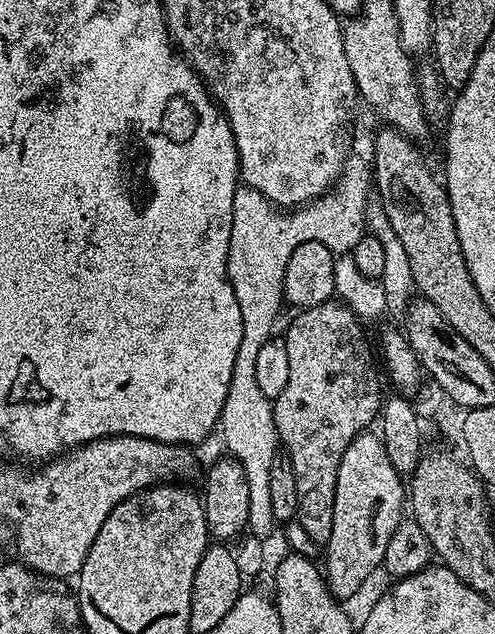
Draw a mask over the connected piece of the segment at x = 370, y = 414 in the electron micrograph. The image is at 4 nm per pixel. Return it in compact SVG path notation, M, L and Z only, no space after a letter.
M331 301L329 303L321 303L315 307L308 307L297 312L298 315L290 323L290 328L284 332L286 340L286 348L288 349L288 385L284 385L284 390L280 392L280 397L276 397L272 402L274 404L274 424L276 425L276 433L281 450L292 465L292 473L296 479L296 501L298 502L298 513L296 522L304 525L304 533L308 533L308 537L312 537L315 543L325 544L326 539L332 533L332 505L336 501L336 473L340 469L340 461L344 457L344 449L348 449L348 445L359 433L365 432L370 422L379 418L382 404L384 402L384 394L382 395L382 387L378 384L378 371L374 368L374 355L370 352L370 343L366 340L366 335L362 332L363 324L359 318L347 307L342 301Z

